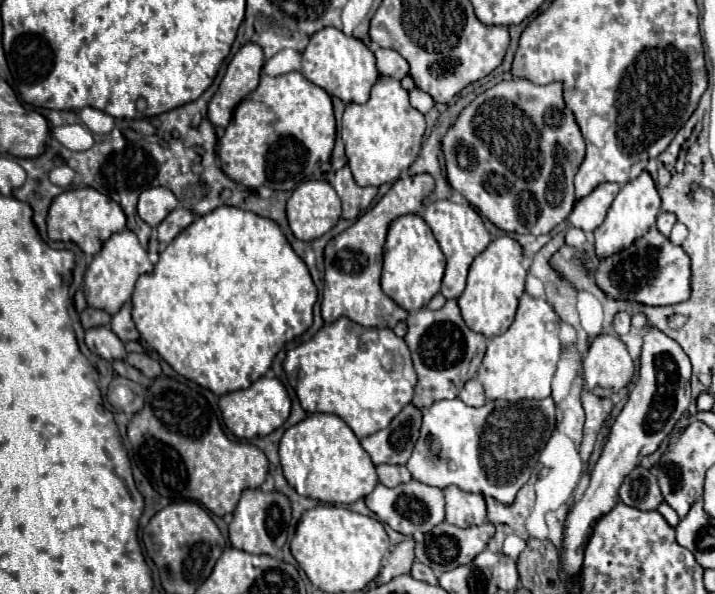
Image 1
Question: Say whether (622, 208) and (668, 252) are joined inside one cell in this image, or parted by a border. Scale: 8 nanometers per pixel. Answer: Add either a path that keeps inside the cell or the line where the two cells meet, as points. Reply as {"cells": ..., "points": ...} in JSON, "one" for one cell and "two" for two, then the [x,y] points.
{"cells":"two","points":[[595,252],[599,259],[609,257],[610,254],[632,245],[639,237],[645,235],[652,226],[656,226]]}

